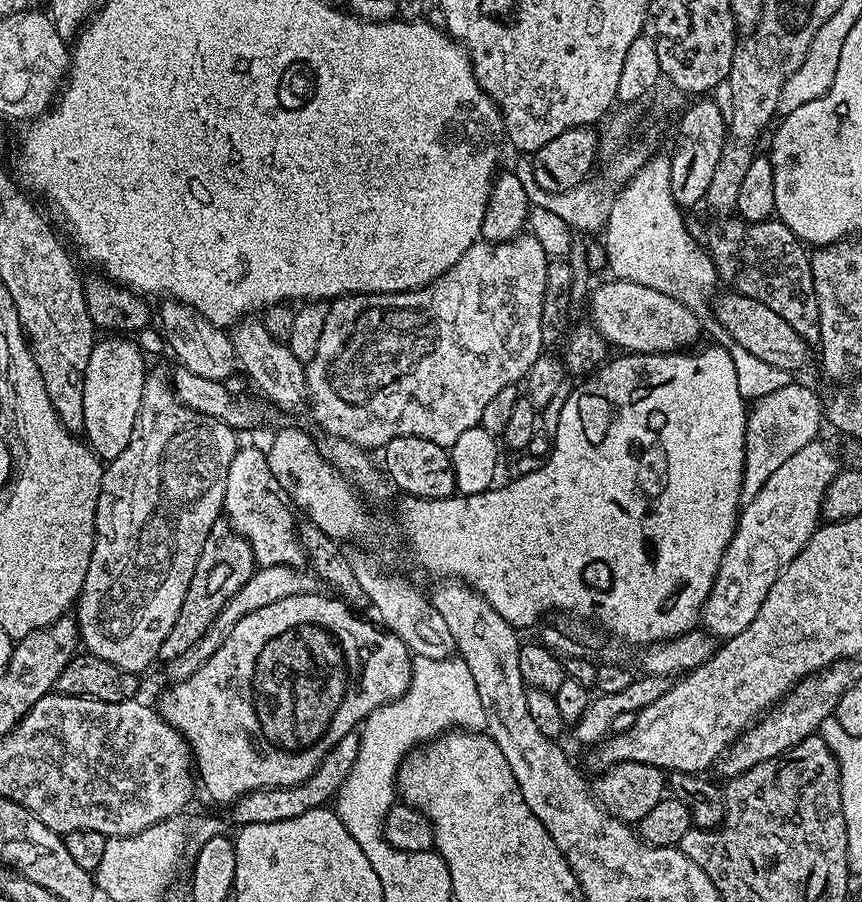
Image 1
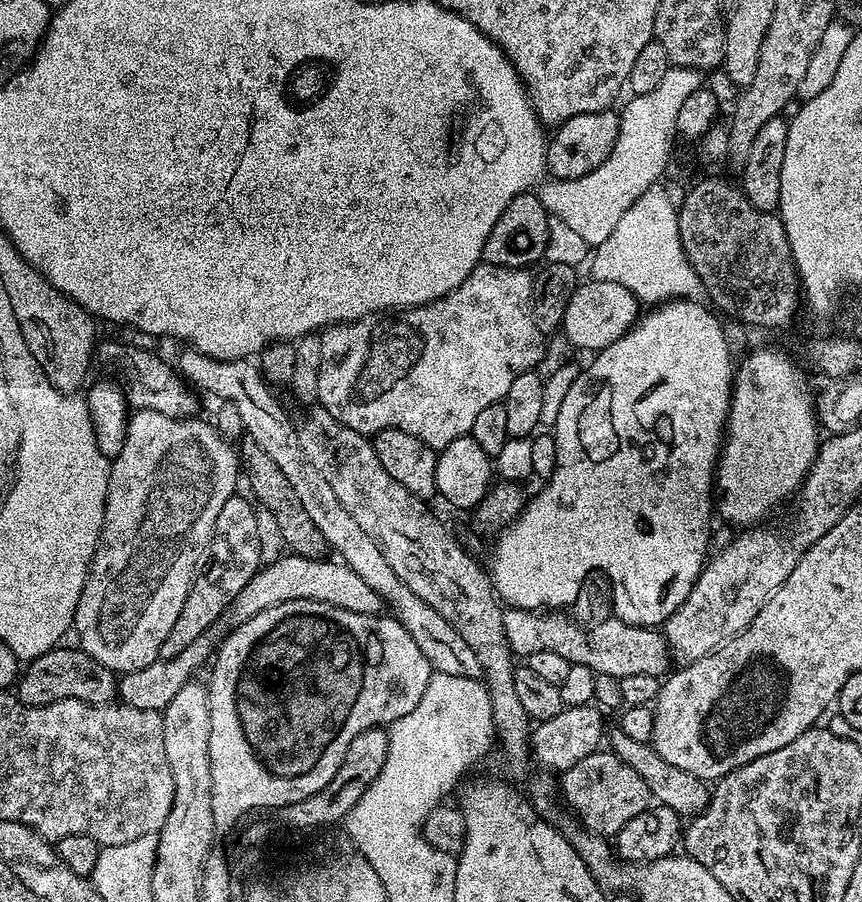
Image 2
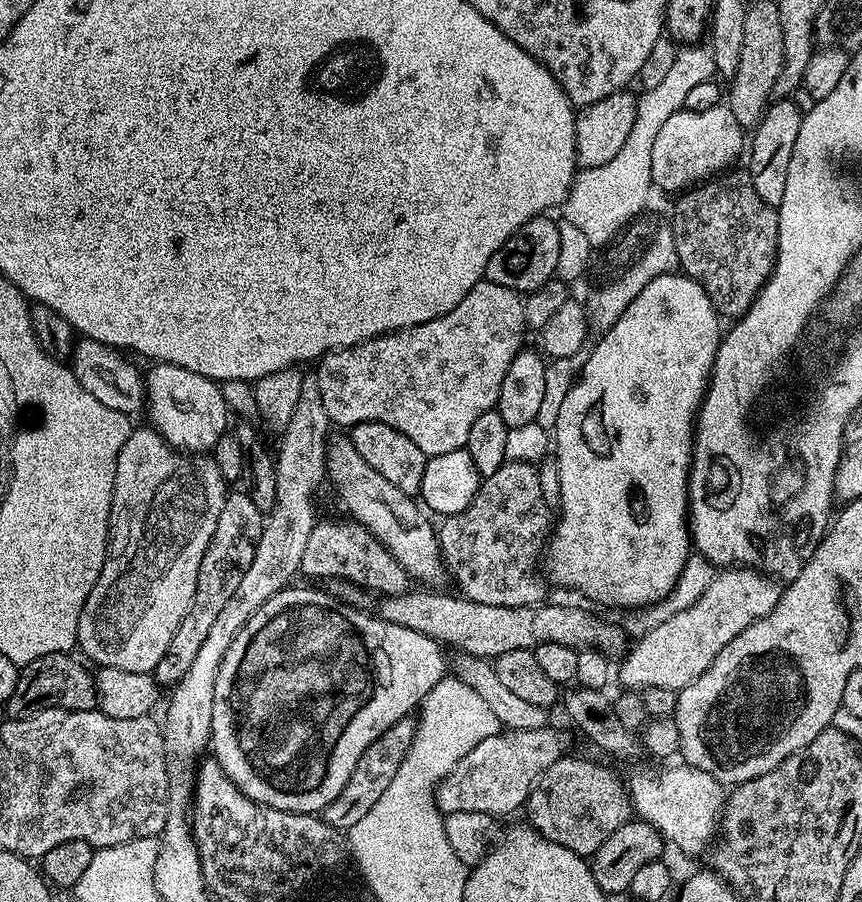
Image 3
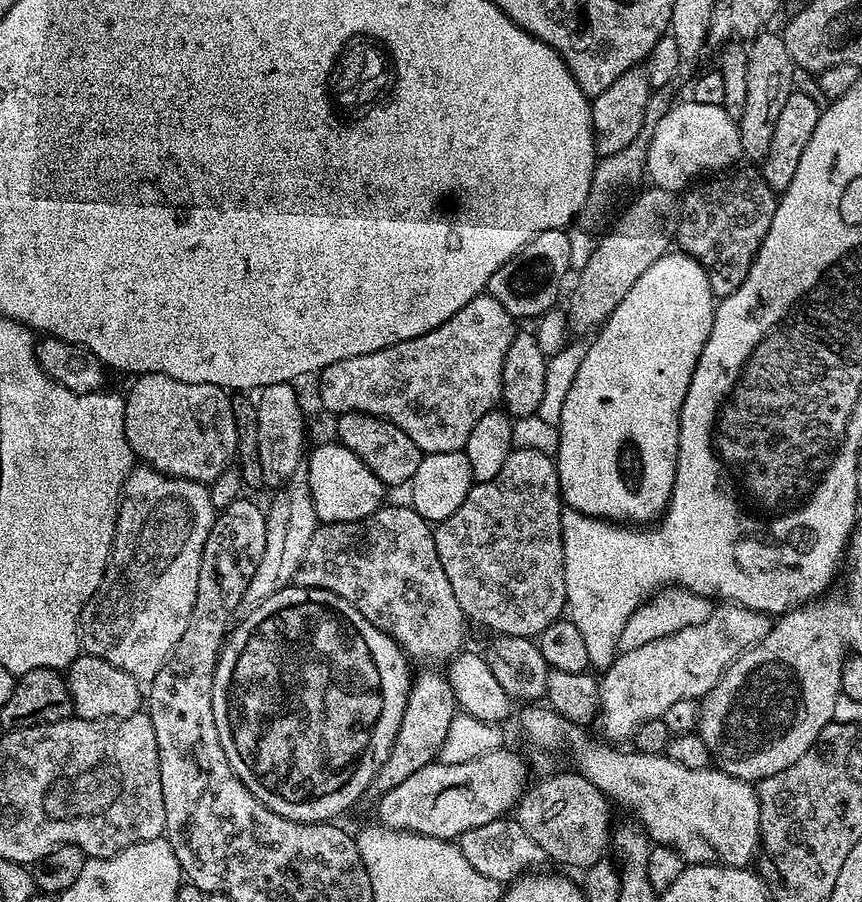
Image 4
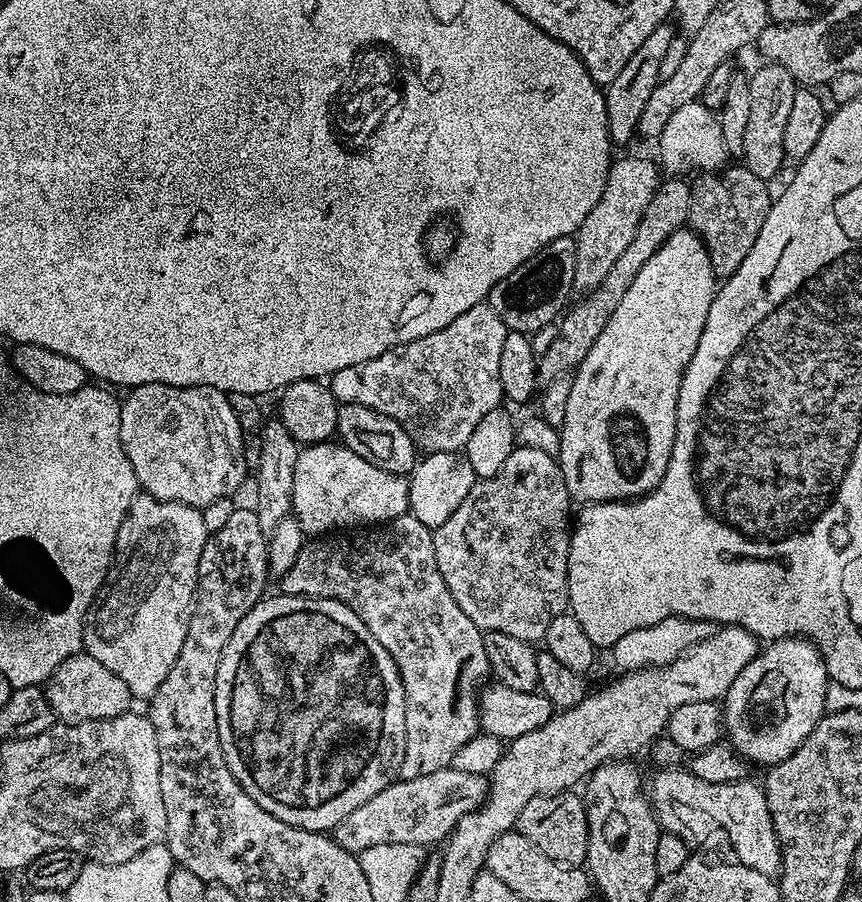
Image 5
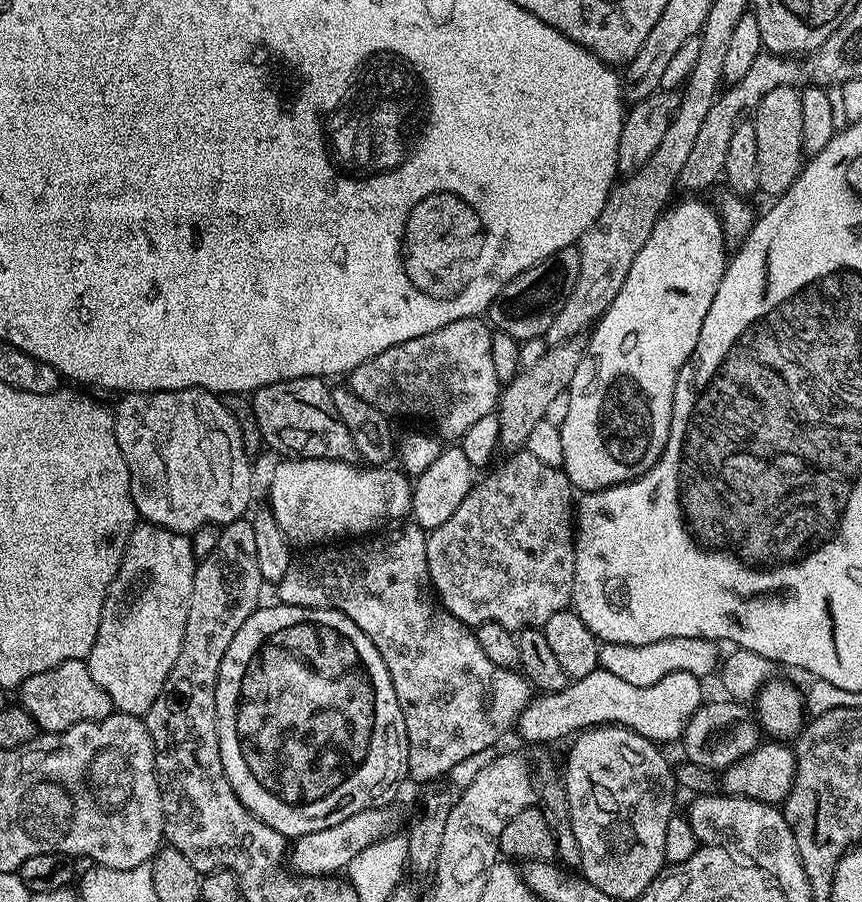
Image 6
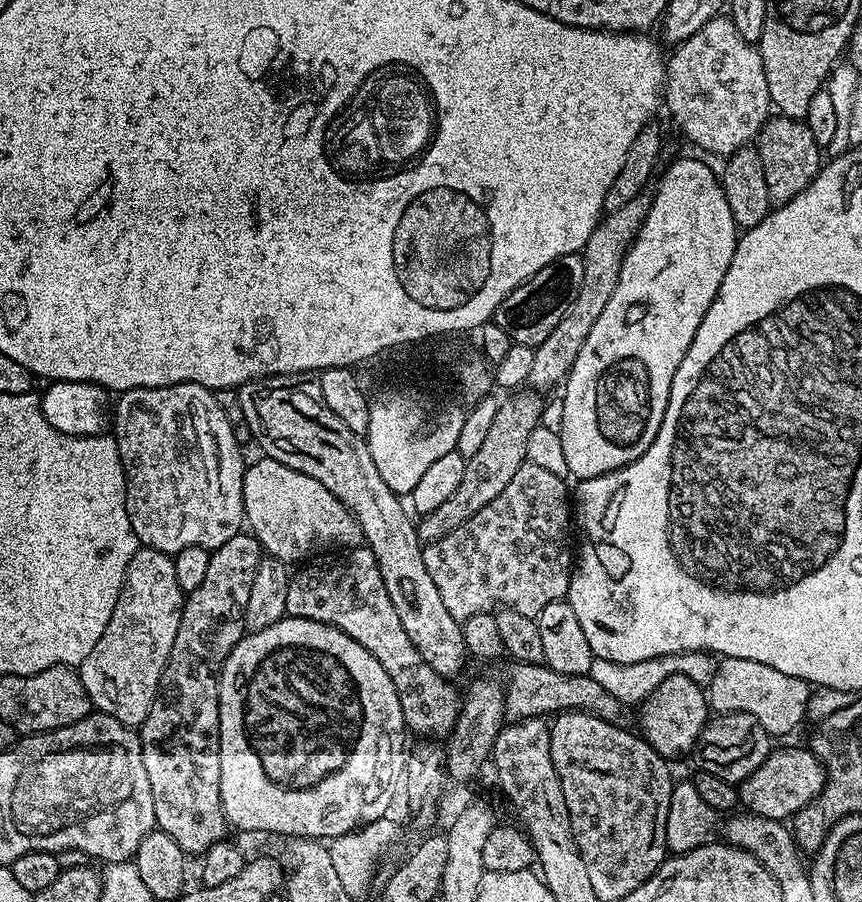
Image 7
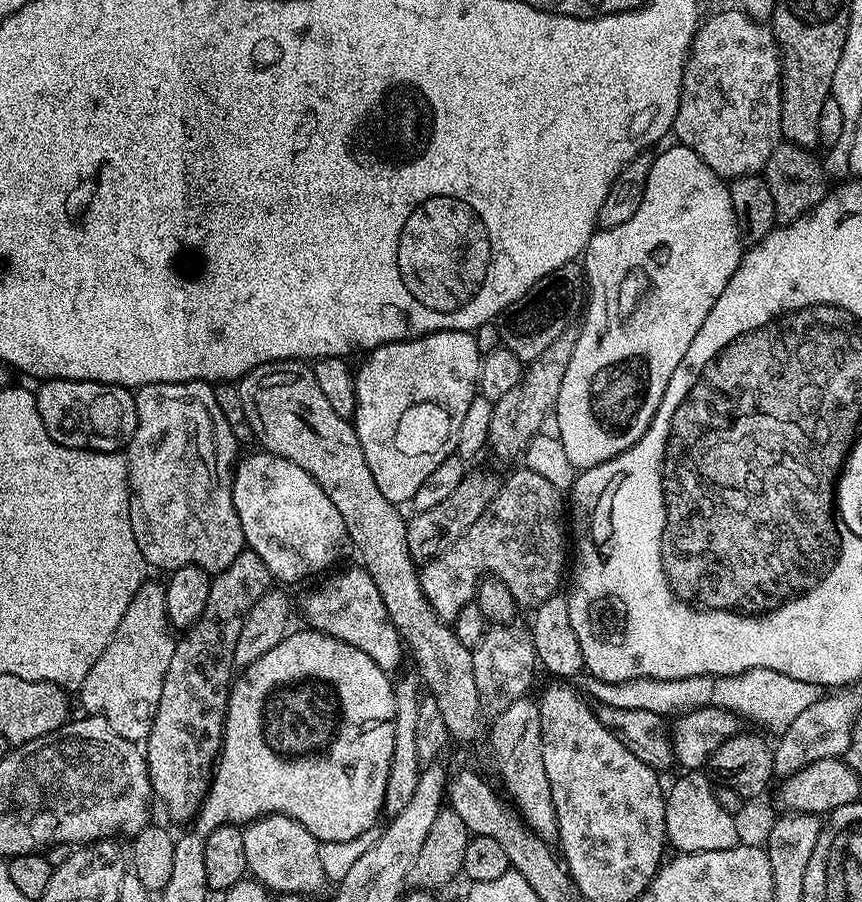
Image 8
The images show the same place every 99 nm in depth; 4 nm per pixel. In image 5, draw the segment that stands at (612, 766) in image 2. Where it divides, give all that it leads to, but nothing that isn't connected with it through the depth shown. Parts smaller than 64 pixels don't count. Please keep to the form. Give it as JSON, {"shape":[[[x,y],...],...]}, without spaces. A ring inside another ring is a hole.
{"shape":[[[569,790],[554,792],[551,796],[530,798],[526,802],[526,806],[522,806],[522,814],[518,814],[515,826],[515,831],[530,838],[530,842],[534,842],[534,846],[538,846],[538,850],[542,850],[542,854],[546,854],[546,858],[569,866],[583,865],[588,858],[588,810],[585,801],[581,797],[579,800],[575,796],[576,794],[575,791]]]}

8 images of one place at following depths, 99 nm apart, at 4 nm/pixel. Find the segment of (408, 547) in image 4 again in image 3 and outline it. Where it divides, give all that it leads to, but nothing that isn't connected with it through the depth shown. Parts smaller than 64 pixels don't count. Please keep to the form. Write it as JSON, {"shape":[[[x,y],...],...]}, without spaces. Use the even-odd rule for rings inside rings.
{"shape":[[[321,519],[310,530],[306,550],[302,550],[299,575],[313,576],[316,580],[349,580],[358,587],[373,588],[379,594],[403,594],[409,591],[410,577],[400,568],[400,563],[392,557],[390,550],[374,538],[360,524],[335,524],[332,520]]]}

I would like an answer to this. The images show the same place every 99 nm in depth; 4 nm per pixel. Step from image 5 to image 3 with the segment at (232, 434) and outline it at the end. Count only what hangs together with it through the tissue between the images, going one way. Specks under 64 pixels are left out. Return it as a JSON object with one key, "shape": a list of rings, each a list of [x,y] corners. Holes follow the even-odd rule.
{"shape":[[[173,364],[151,365],[146,372],[146,413],[147,423],[155,428],[156,433],[164,439],[164,443],[181,454],[208,454],[222,437],[229,431],[228,416],[230,409],[224,400],[223,387],[217,381],[206,378],[202,374],[194,374],[194,370],[186,370]]]}

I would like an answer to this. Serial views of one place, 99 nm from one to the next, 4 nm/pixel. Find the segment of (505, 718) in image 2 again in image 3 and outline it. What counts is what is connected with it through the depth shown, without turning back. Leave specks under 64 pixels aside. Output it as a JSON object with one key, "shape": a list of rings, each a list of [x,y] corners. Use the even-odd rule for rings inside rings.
{"shape":[[[333,435],[328,441],[328,459],[326,476],[336,488],[341,488],[340,500],[348,507],[348,512],[355,523],[367,532],[374,534],[386,550],[399,563],[400,568],[413,581],[421,580],[421,585],[436,586],[440,579],[445,579],[444,557],[440,555],[440,538],[435,527],[428,525],[426,517],[420,513],[421,505],[413,497],[402,494],[394,482],[382,478],[374,466],[358,454],[354,442],[347,436]]]}

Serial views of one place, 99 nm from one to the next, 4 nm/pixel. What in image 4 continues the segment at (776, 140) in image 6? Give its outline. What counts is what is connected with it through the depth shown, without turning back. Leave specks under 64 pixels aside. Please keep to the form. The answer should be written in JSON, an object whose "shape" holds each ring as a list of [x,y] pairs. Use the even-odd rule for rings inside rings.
{"shape":[[[765,30],[752,37],[747,45],[748,65],[746,66],[746,106],[744,113],[738,118],[741,134],[741,150],[745,157],[763,162],[766,154],[770,150],[770,138],[774,136],[774,125],[778,122],[778,114],[782,111],[782,105],[786,103],[786,98],[794,91],[792,79],[798,75],[798,69],[792,63],[790,50],[786,50],[786,42],[779,31]]]}

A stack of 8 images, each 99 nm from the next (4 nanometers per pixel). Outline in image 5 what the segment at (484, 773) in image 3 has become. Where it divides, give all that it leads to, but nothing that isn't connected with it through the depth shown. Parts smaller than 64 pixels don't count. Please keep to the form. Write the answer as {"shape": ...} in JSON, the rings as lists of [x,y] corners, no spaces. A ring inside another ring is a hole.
{"shape":[[[451,766],[409,780],[389,782],[370,802],[346,814],[334,829],[334,838],[348,852],[357,854],[379,844],[439,845],[458,826],[463,816],[476,811],[488,794],[488,780],[481,773],[458,770]]]}

